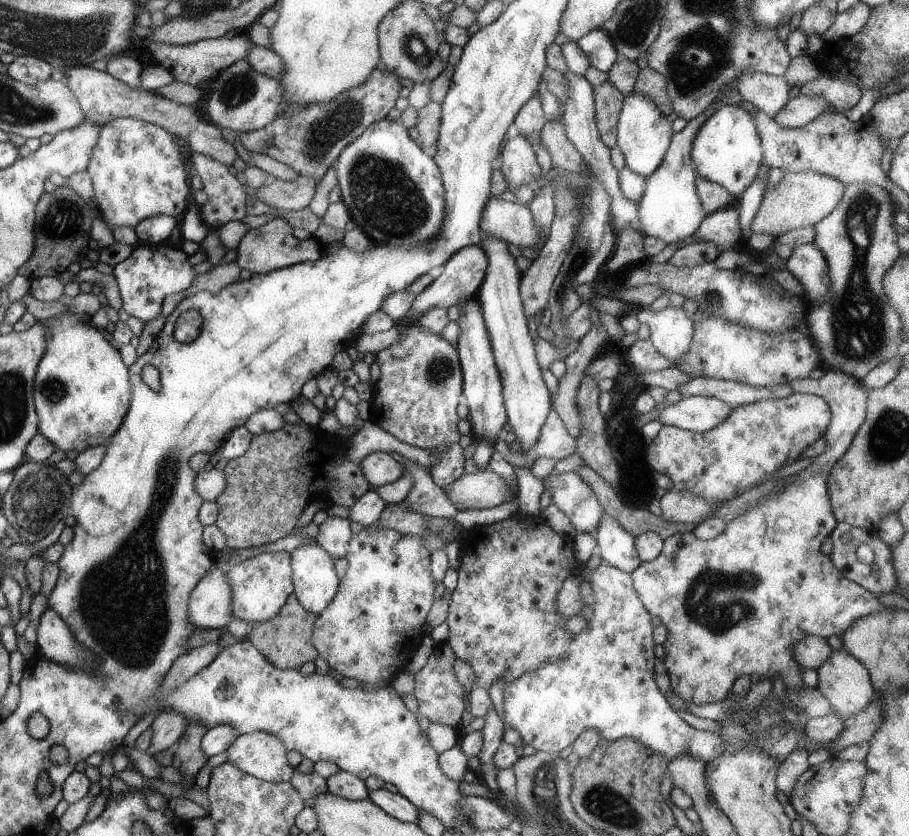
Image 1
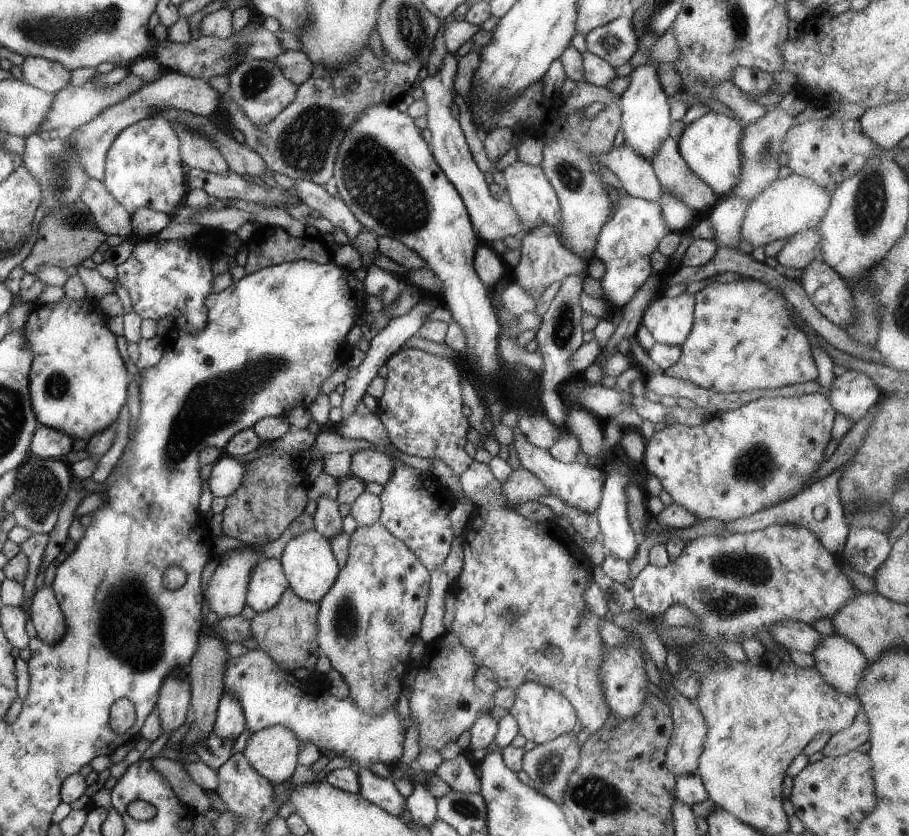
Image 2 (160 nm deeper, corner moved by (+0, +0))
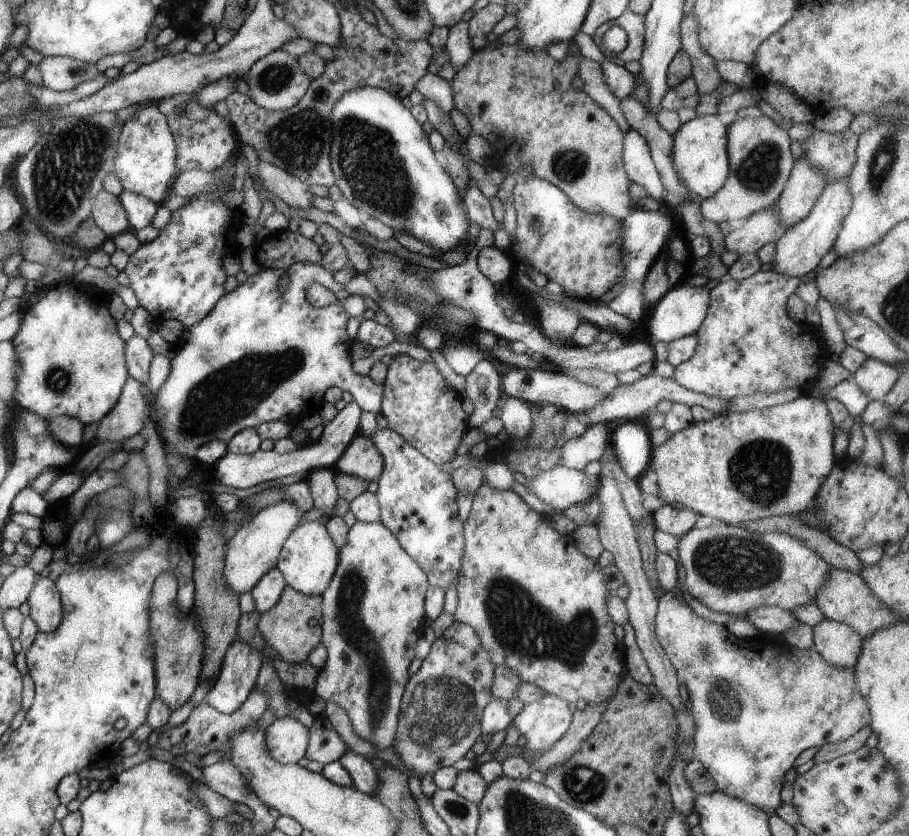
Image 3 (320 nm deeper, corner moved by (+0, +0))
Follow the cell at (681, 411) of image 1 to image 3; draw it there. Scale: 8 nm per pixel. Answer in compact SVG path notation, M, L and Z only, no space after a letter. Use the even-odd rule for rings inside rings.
M514 367L502 378L502 390L504 395L526 401L532 404L545 405L549 402L560 410L579 413L596 406L606 395L596 387L579 383L560 372L545 371L542 369L518 369Z

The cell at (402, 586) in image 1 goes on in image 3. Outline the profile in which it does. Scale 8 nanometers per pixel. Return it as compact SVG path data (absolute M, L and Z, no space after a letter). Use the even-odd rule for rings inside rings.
M379 520L371 523L357 521L349 528L346 544L339 549L338 566L336 567L334 576L328 588L321 594L323 598L321 606L323 618L321 643L327 648L327 661L326 664L324 664L324 668L320 669L317 679L315 680L314 693L320 696L320 698L323 698L325 702L330 700L334 702L334 704L338 704L340 708L344 708L348 718L350 718L350 722L352 722L354 733L362 738L362 740L367 740L380 750L386 750L389 746L393 746L395 742L403 692L409 679L408 674L410 674L408 667L410 666L410 662L416 657L417 640L420 638L421 631L426 626L424 601L425 592L428 590L429 585L426 573L420 568L420 565L402 548L396 536Z

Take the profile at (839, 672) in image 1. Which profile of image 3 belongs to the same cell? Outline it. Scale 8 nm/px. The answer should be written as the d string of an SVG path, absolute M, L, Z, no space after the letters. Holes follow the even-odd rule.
M824 617L813 626L813 647L835 667L852 669L856 664L863 638L849 624Z

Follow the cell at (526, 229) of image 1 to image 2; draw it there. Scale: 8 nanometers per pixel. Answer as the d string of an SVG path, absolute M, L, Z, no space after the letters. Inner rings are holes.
M448 53L441 69L436 74L420 81L422 92L424 92L423 99L427 106L427 128L432 134L429 146L434 160L462 197L480 242L488 244L503 240L506 236L517 236L518 232L521 231L521 222L510 203L504 203L492 196L489 185L484 179L484 173L478 169L472 153L470 153L460 123L452 116L452 102L454 102L455 97L454 77L458 59L457 55Z

